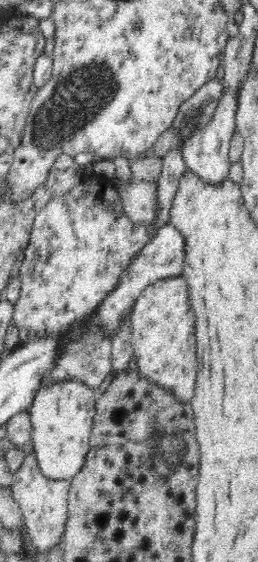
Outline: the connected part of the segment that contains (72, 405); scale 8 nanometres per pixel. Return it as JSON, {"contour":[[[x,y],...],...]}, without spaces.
{"contour":[[[74,379],[60,380],[37,391],[28,409],[32,424],[30,443],[44,477],[71,480],[82,469],[90,451],[97,399],[92,388]]]}

